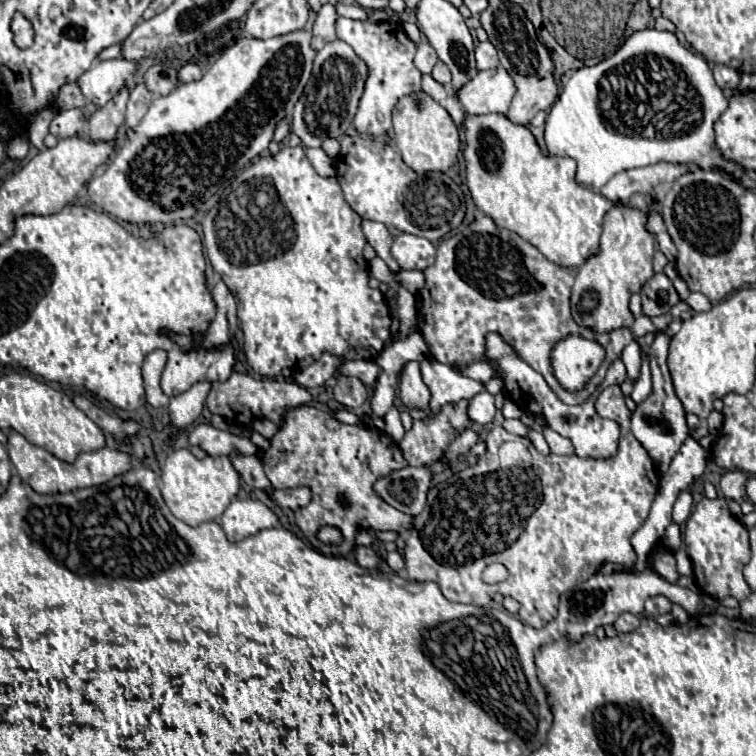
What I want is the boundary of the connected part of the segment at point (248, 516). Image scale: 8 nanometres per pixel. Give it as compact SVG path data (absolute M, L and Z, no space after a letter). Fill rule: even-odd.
M235 498L219 520L229 542L245 540L265 528L279 526L279 518L259 500L239 500Z

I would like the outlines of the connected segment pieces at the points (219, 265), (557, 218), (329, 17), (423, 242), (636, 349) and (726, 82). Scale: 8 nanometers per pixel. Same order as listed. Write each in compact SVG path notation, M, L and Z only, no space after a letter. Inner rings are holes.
M285 146L275 156L263 156L261 160L251 164L247 170L243 170L239 176L235 176L229 184L229 190L225 194L221 194L219 204L213 206L207 212L201 226L203 226L203 234L205 234L203 242L205 242L205 248L207 248L207 256L213 264L213 268L215 268L215 272L221 274L223 282L227 284L227 288L231 292L235 290L241 330L245 334L245 346L243 348L245 348L245 354L247 354L247 362L251 364L251 368L257 374L261 374L261 376L279 376L283 368L301 370L301 368L313 364L315 360L319 360L319 356L323 352L329 352L329 354L335 354L335 356L345 356L345 360L363 360L363 350L383 350L383 344L389 338L391 314L389 314L389 306L387 306L385 296L381 294L381 290L373 290L367 284L370 277L368 262L363 257L363 246L367 244L367 240L365 240L363 230L361 230L361 216L355 214L349 208L349 204L345 202L337 178L321 178L313 170L313 166L307 160L301 146L297 146L297 148Z
M465 114L463 130L465 130L463 150L465 182L471 192L473 204L483 214L493 218L493 222L499 228L517 232L523 240L533 244L547 260L551 260L557 266L581 266L589 254L597 252L603 216L613 202L575 180L577 164L573 162L573 158L553 158L549 154L543 154L531 130L527 126L513 124L503 114L485 116Z
M323 4L317 18L315 18L315 24L313 24L313 48L315 50L321 50L327 42L333 42L337 38L335 34L335 22L337 22L339 14L335 10L333 4Z
M399 234L391 248L393 258L403 270L425 270L435 262L435 246L421 236Z
M633 340L625 350L623 350L623 356L621 360L625 362L627 366L627 378L631 382L635 382L639 378L639 366L641 366L641 346Z
M715 66L713 76L715 76L715 82L721 89L736 89L741 82L741 72L727 68L727 66Z

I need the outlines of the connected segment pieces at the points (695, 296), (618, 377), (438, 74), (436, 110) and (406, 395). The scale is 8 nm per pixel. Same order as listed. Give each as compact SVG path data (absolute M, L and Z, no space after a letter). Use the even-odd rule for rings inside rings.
M693 292L693 294L687 298L687 304L689 304L695 312L705 312L705 310L711 308L709 298L705 298L705 296L699 294L699 292Z
M615 360L613 364L611 364L611 368L607 370L607 376L605 376L605 380L603 380L603 384L595 390L595 394L599 394L603 388L607 388L607 386L613 386L613 384L621 384L623 382L623 362L621 360Z
M441 60L435 64L435 68L433 68L431 76L433 76L439 84L443 84L445 88L449 88L449 84L451 84L451 74L449 74L449 68L447 68Z
M413 92L397 102L393 110L393 128L395 128L395 140L397 148L403 152L403 162L411 166L415 172L431 172L439 170L445 172L451 164L457 160L459 152L459 130L455 122L449 118L447 110L439 106L429 94L425 92Z
M409 362L403 368L400 375L399 397L401 402L407 408L421 408L425 410L425 406L429 406L429 390L421 380L421 372L419 372L419 364L417 362Z

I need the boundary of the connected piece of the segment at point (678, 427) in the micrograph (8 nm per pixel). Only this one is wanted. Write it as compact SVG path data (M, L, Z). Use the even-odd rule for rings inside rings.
M663 332L655 334L655 340L653 340L651 352L649 352L653 392L643 404L637 406L637 410L633 414L633 424L631 424L633 436L641 442L641 446L647 450L647 454L653 458L653 462L657 462L659 474L665 472L665 466L669 466L669 460L677 454L679 446L689 436L689 428L685 422L685 410L683 410L679 398L675 396L675 390L671 384L671 376L669 376L669 368L667 368L667 350L669 350L669 336Z

